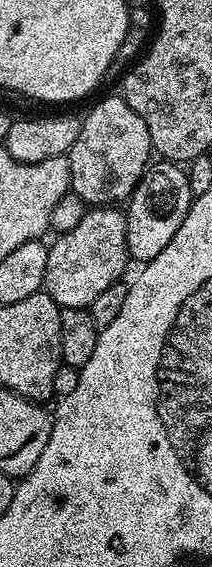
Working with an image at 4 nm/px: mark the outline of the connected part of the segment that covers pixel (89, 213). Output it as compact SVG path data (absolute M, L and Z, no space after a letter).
M97 205L86 210L83 221L75 229L60 232L54 243L48 244L47 273L43 290L55 300L57 306L88 307L95 297L111 284L118 282L129 259L125 211L113 205Z

